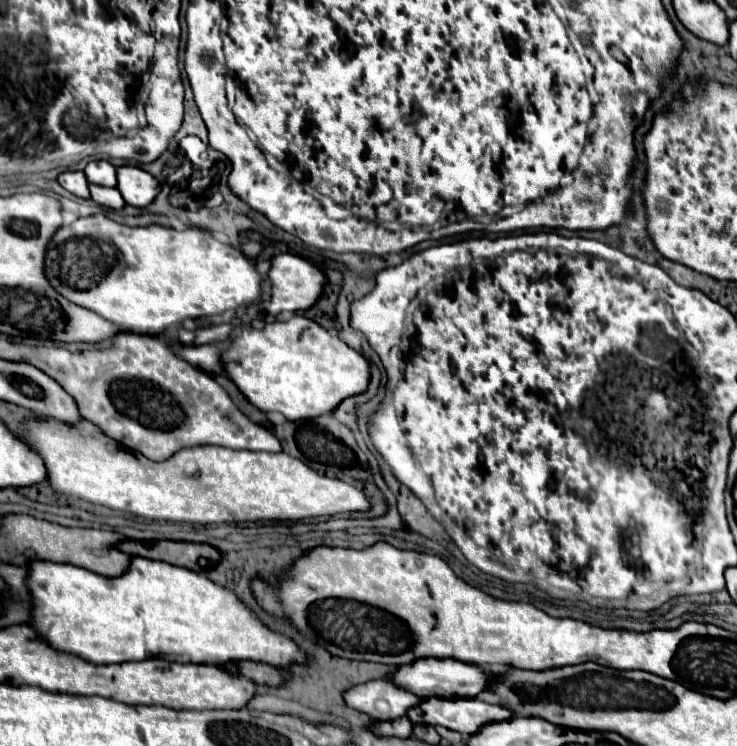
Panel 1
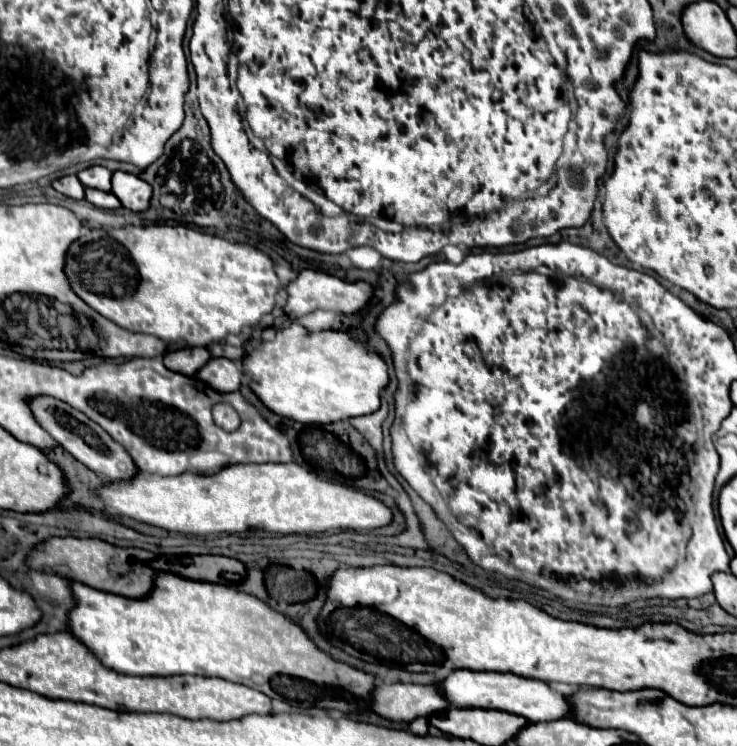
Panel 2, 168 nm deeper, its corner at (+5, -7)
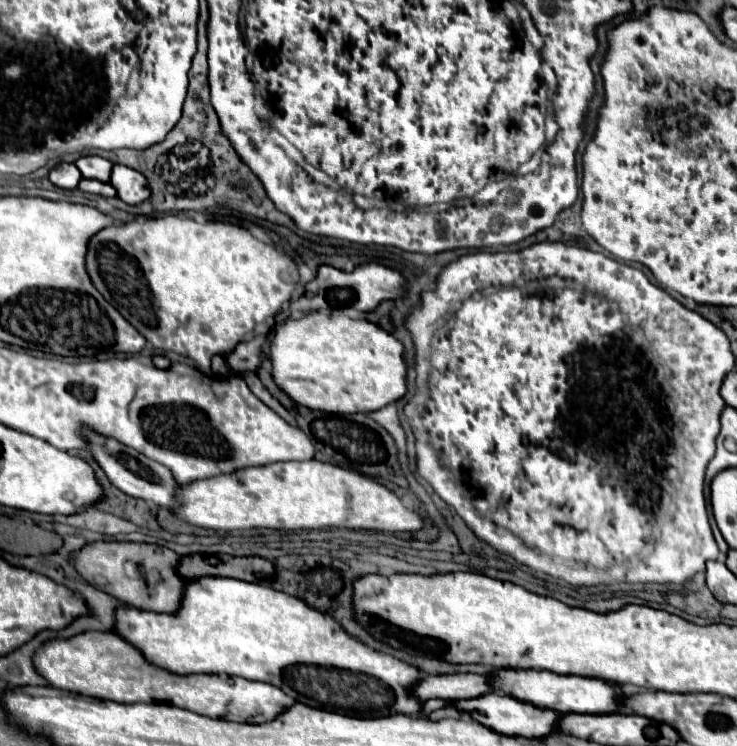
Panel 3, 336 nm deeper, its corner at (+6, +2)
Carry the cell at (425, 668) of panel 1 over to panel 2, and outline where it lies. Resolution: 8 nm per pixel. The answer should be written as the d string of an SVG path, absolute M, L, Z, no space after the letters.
M454 671L440 683L440 689L456 707L482 707L482 709L502 709L526 717L532 723L554 721L566 717L566 697L552 689L548 683L538 679L526 679L510 673L474 673L474 671Z

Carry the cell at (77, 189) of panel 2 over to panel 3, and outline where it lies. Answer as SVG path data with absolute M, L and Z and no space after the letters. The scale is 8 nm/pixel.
M61 162L57 166L51 168L49 172L49 180L59 186L59 188L65 188L65 190L73 190L77 188L79 180L81 180L81 172L75 164L67 164L67 162Z

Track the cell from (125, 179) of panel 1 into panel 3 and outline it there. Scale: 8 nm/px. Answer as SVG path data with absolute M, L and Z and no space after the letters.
M121 164L113 166L111 184L117 190L117 196L127 204L141 204L151 194L145 176L141 176L141 172L135 172L129 166L121 166Z

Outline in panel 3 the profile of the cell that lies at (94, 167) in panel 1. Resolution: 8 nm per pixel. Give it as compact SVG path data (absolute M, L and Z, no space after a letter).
M101 156L79 158L75 162L75 166L83 174L83 178L95 178L95 180L101 180L101 182L109 182L111 180L113 164L109 160L105 160L105 158L101 158Z

